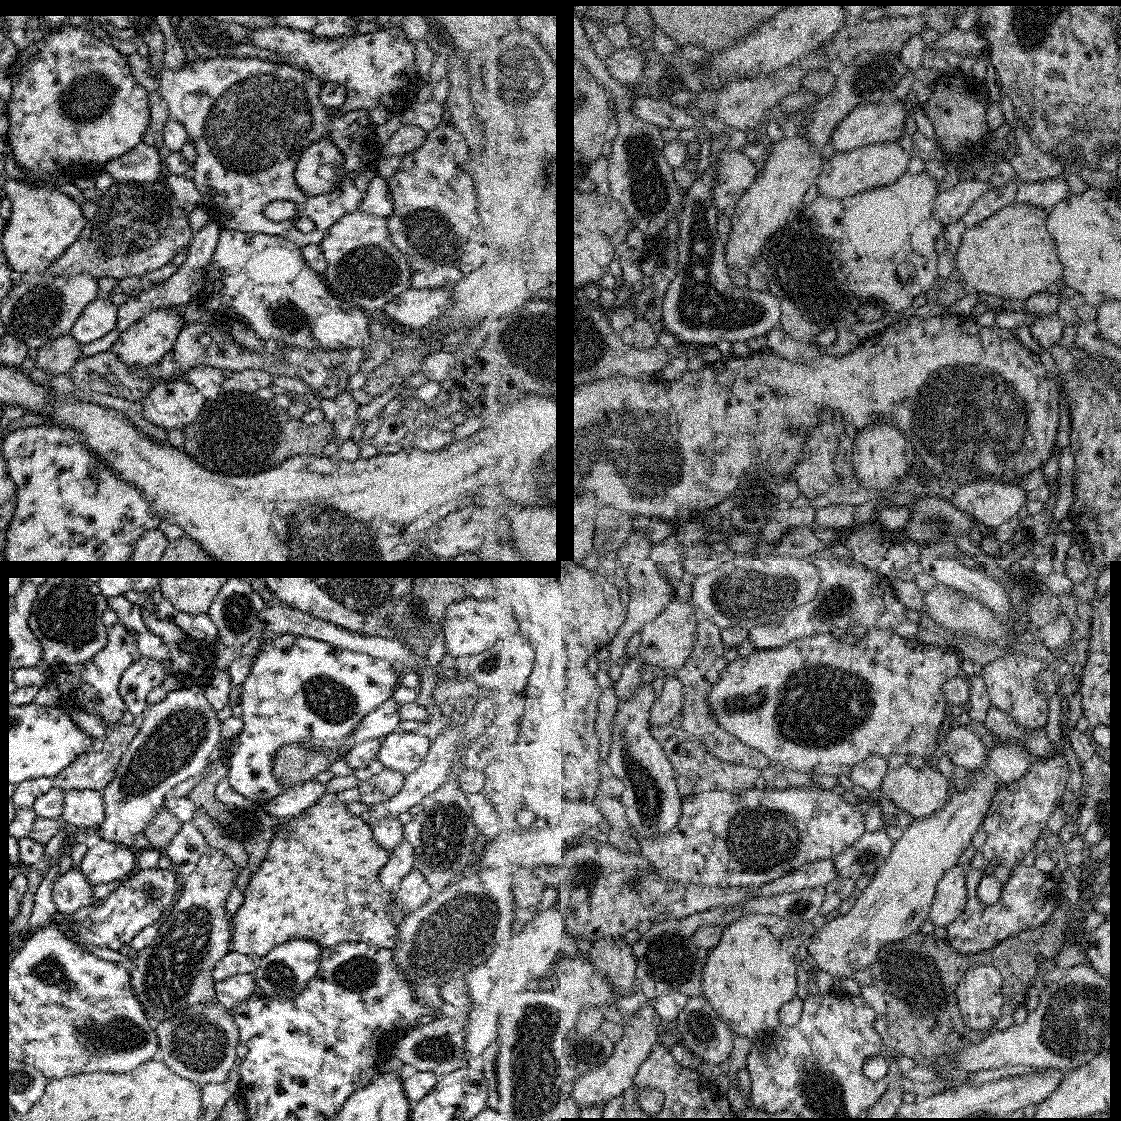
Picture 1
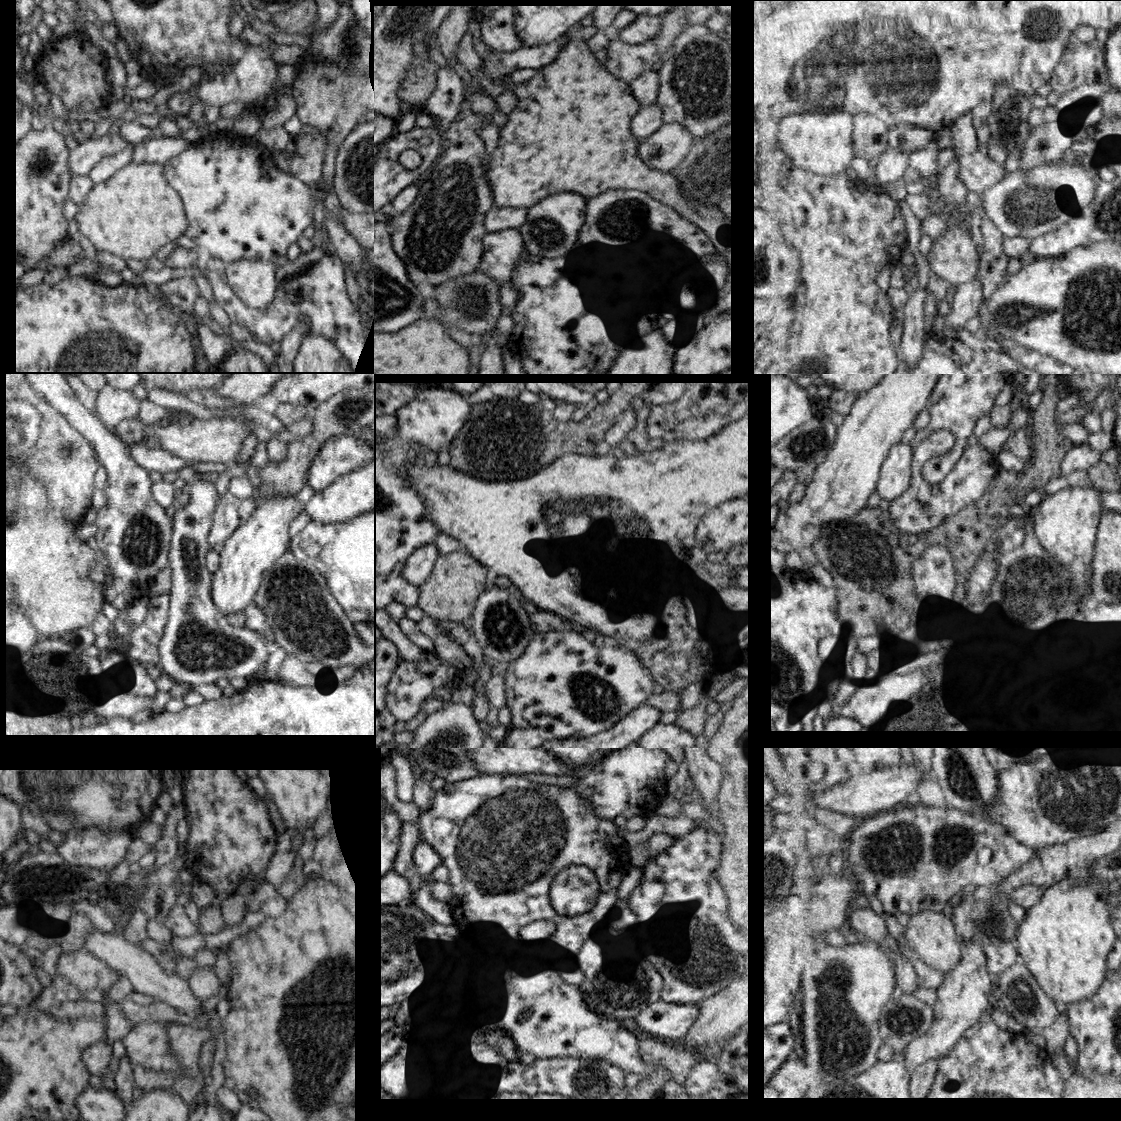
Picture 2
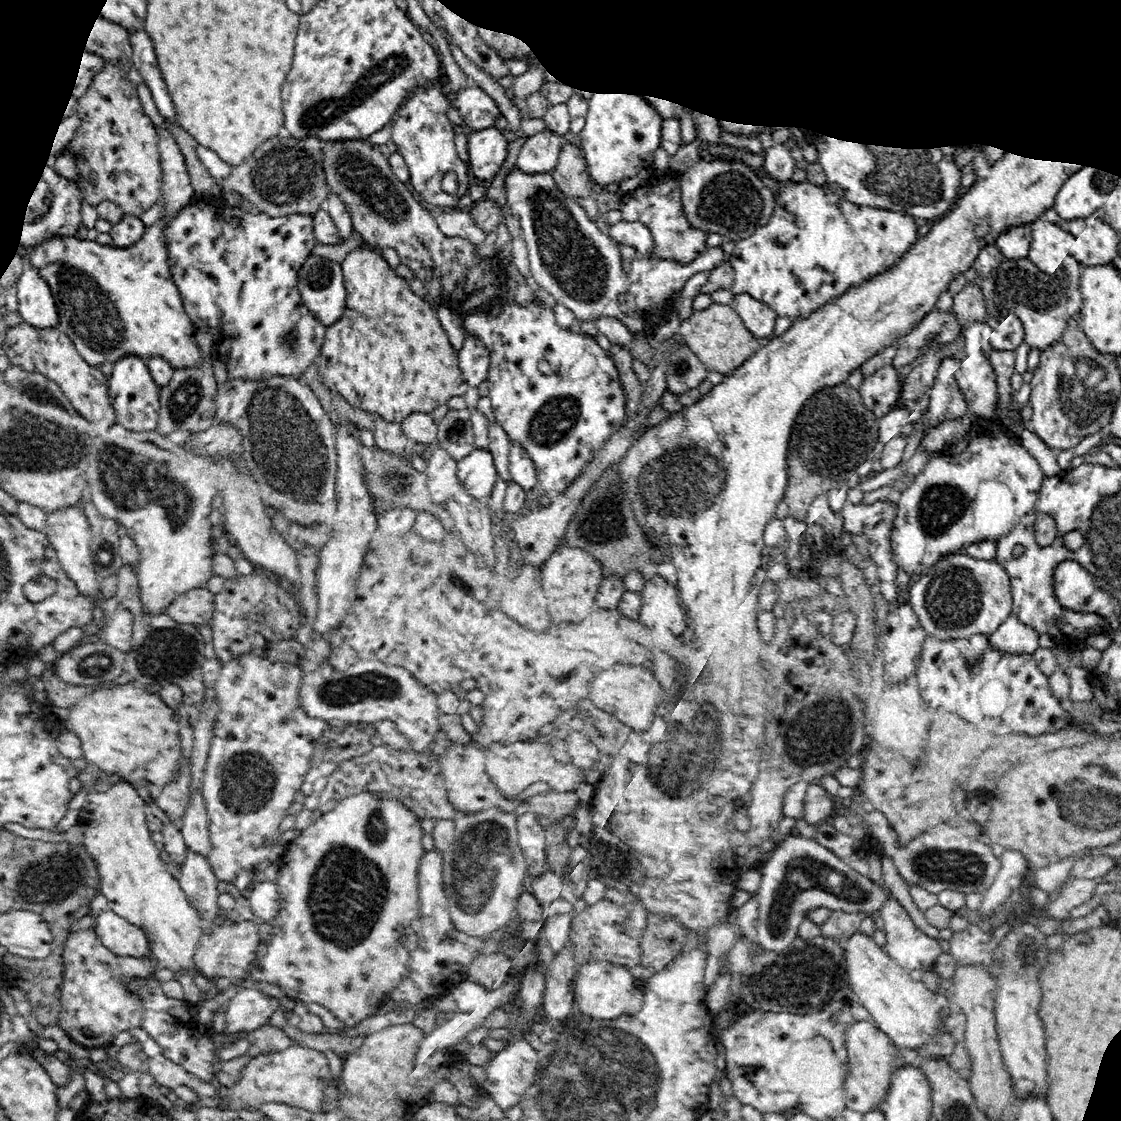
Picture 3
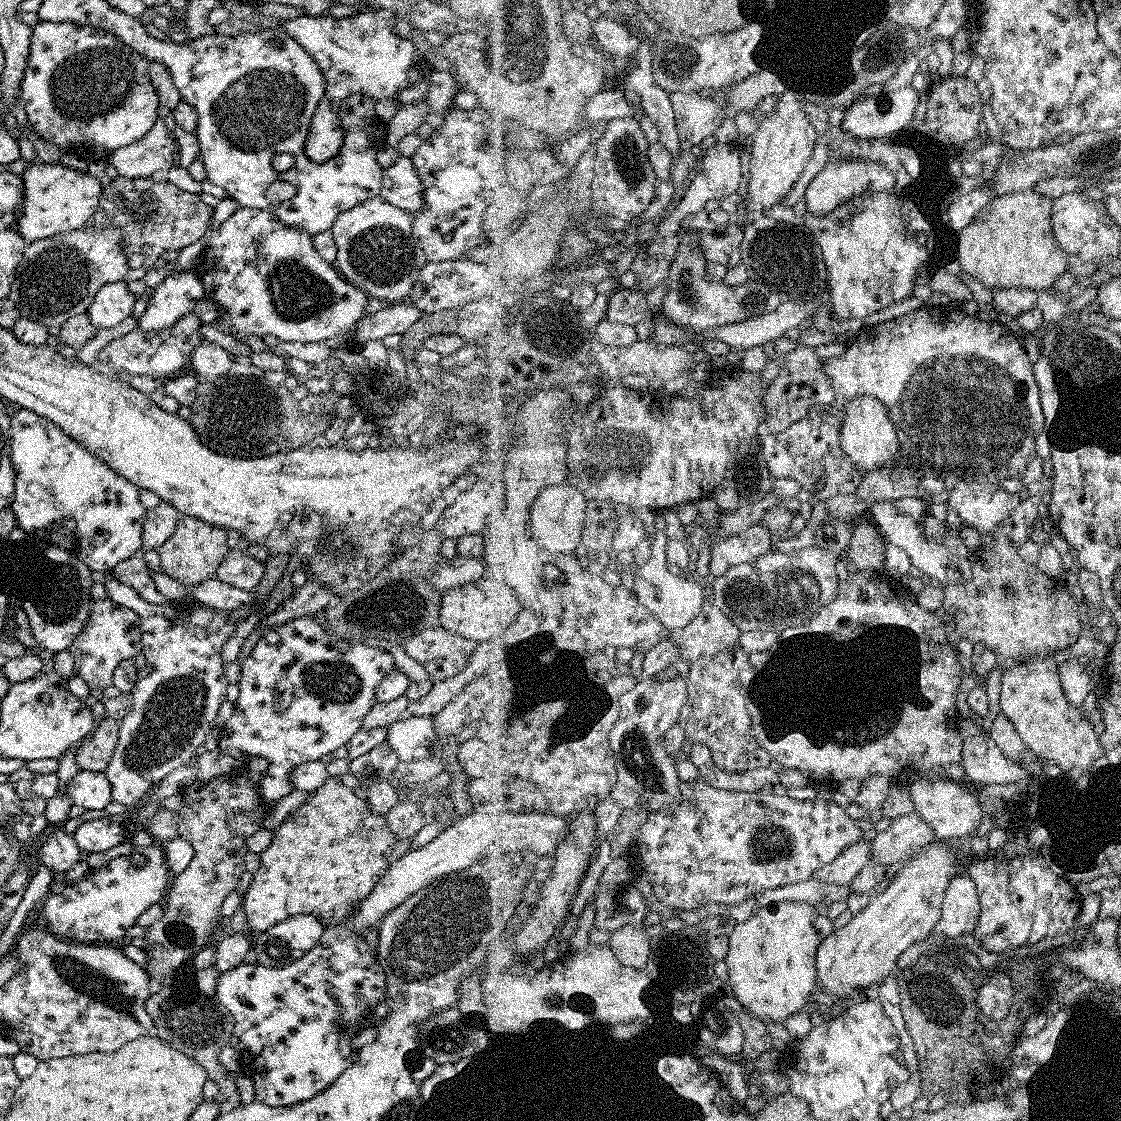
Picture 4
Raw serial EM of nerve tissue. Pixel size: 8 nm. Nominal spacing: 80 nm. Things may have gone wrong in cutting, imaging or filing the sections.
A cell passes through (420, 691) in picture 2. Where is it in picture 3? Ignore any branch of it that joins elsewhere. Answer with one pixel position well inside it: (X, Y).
(634, 233)

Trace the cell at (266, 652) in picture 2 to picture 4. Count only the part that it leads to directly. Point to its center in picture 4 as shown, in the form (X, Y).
(694, 303)

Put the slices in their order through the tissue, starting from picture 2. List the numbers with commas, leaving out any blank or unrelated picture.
2, 1, 3, 4

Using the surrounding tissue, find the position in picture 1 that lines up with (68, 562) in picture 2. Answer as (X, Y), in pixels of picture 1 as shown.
(578, 215)

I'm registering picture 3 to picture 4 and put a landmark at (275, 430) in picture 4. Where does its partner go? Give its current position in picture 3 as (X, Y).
(808, 462)

